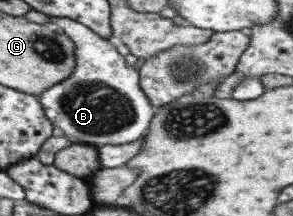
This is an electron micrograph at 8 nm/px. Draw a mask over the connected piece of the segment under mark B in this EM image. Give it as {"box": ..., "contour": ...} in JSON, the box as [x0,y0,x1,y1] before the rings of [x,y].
{"box":[38,16,156,147],"contour":[[[52,16],[48,17],[48,22],[51,27],[61,28],[62,32],[72,40],[76,63],[73,64],[72,73],[66,79],[50,86],[38,96],[38,103],[45,118],[59,128],[64,133],[64,137],[68,140],[74,138],[76,143],[99,147],[131,143],[143,138],[156,108],[149,106],[147,98],[140,91],[139,71],[124,62],[123,56],[108,42],[108,39],[98,36],[83,24]]]}

